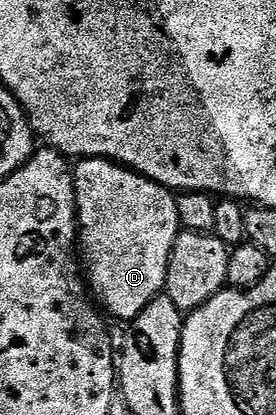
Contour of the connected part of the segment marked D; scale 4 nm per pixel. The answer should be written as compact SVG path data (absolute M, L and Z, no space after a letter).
M108 158L79 159L74 166L72 185L76 187L78 250L86 267L87 285L95 301L105 311L108 309L114 317L121 318L122 323L128 324L163 291L168 257L174 240L182 229L178 220L176 194L146 176L135 174L118 162L111 162Z

